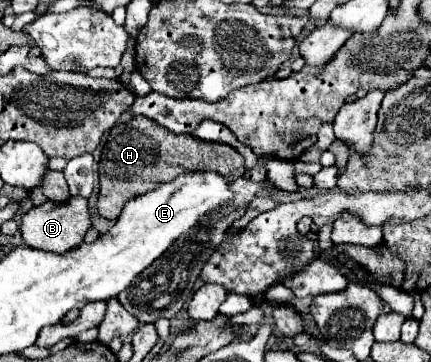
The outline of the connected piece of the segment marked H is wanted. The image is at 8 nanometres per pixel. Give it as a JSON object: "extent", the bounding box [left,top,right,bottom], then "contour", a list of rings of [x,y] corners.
{"extent":[98,115,244,219],"contour":[[[136,115],[124,125],[110,129],[108,141],[102,149],[100,159],[100,197],[98,197],[98,213],[106,219],[116,219],[120,215],[122,205],[138,197],[158,183],[166,183],[180,173],[196,171],[196,169],[210,169],[222,173],[230,183],[244,175],[244,159],[242,155],[226,145],[226,143],[212,143],[202,141],[192,135],[174,135],[166,131],[166,127],[146,119],[144,115]]]}

